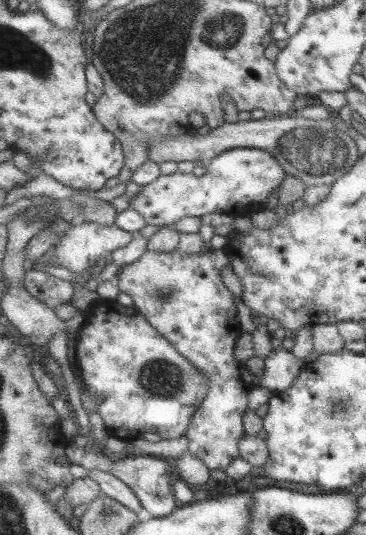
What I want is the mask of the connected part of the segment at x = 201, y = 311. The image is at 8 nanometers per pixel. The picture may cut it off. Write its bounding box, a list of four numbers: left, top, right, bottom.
[117,249,306,471]

